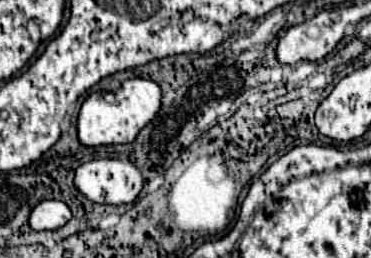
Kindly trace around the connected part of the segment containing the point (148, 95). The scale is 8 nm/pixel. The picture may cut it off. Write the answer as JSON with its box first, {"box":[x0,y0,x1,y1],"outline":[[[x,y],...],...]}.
{"box":[78,79,160,147],"outline":[[[128,79],[114,91],[114,101],[104,101],[98,93],[92,93],[80,109],[78,115],[78,139],[86,147],[110,145],[110,143],[132,143],[138,131],[154,119],[160,109],[160,87],[150,79]]]}

